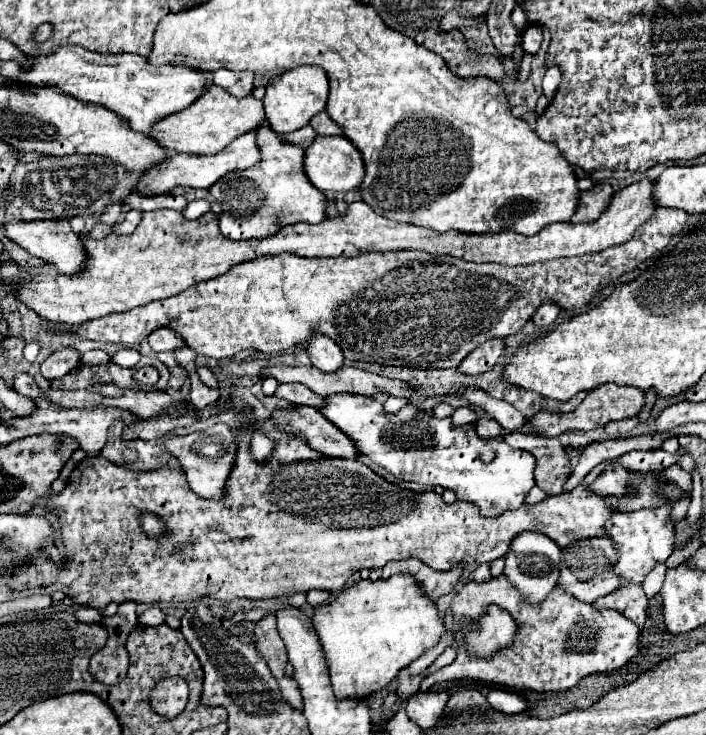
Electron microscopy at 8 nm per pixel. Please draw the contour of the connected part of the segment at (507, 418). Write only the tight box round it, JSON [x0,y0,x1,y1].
[459,390,527,430]

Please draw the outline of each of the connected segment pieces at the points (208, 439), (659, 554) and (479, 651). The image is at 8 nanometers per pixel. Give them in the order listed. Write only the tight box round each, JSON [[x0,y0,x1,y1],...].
[[165,424,235,498],[605,484,681,588],[465,606,515,656]]

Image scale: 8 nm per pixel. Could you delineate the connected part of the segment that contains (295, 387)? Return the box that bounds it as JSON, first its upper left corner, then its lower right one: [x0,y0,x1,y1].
[275,384,325,410]

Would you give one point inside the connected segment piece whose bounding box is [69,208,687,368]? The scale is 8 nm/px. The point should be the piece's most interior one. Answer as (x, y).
(408, 308)

